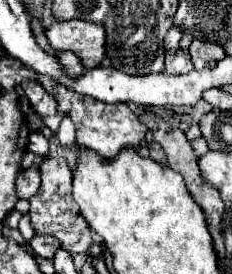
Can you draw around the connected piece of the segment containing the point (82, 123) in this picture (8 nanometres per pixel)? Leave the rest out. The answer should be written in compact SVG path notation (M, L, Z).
M36 74L36 80L44 86L44 90L48 90L56 98L58 112L66 114L74 122L74 126L76 126L76 144L78 146L94 150L102 158L110 160L120 150L134 148L144 140L144 134L148 132L148 128L138 120L138 116L132 112L132 108L128 104L106 104L106 102L94 100L90 96L82 96L82 94L66 88L64 84L56 84L50 76Z

